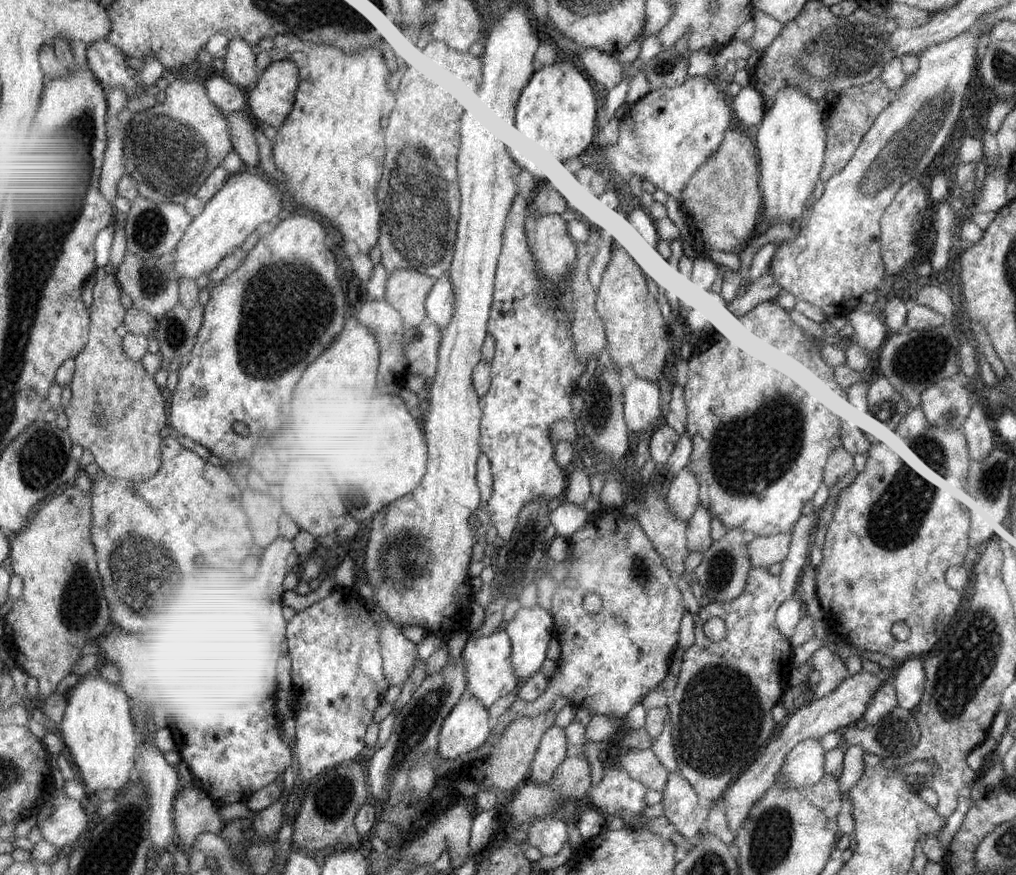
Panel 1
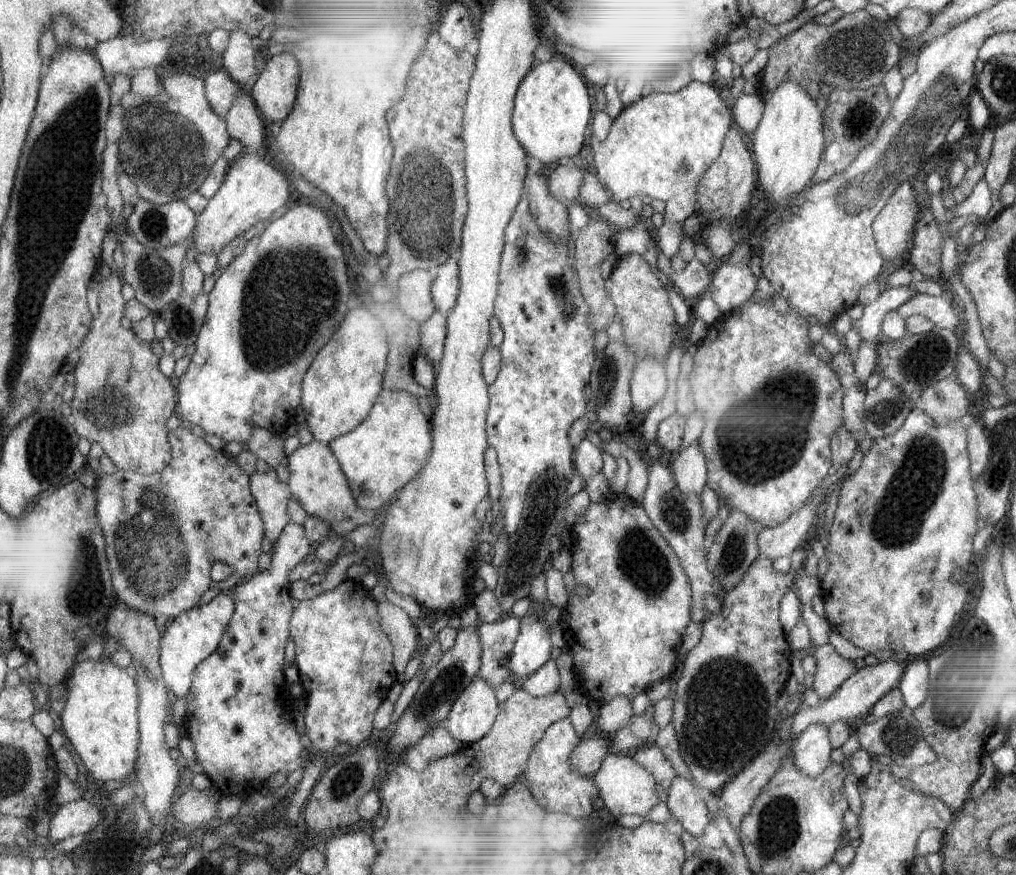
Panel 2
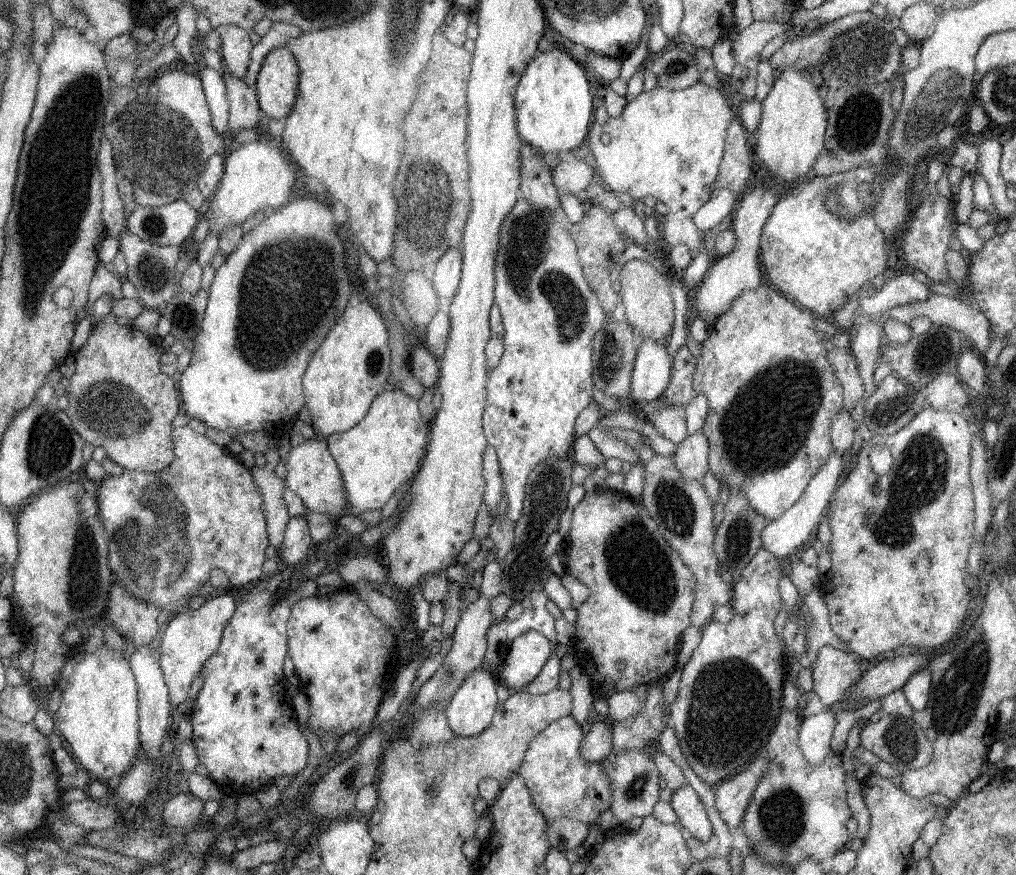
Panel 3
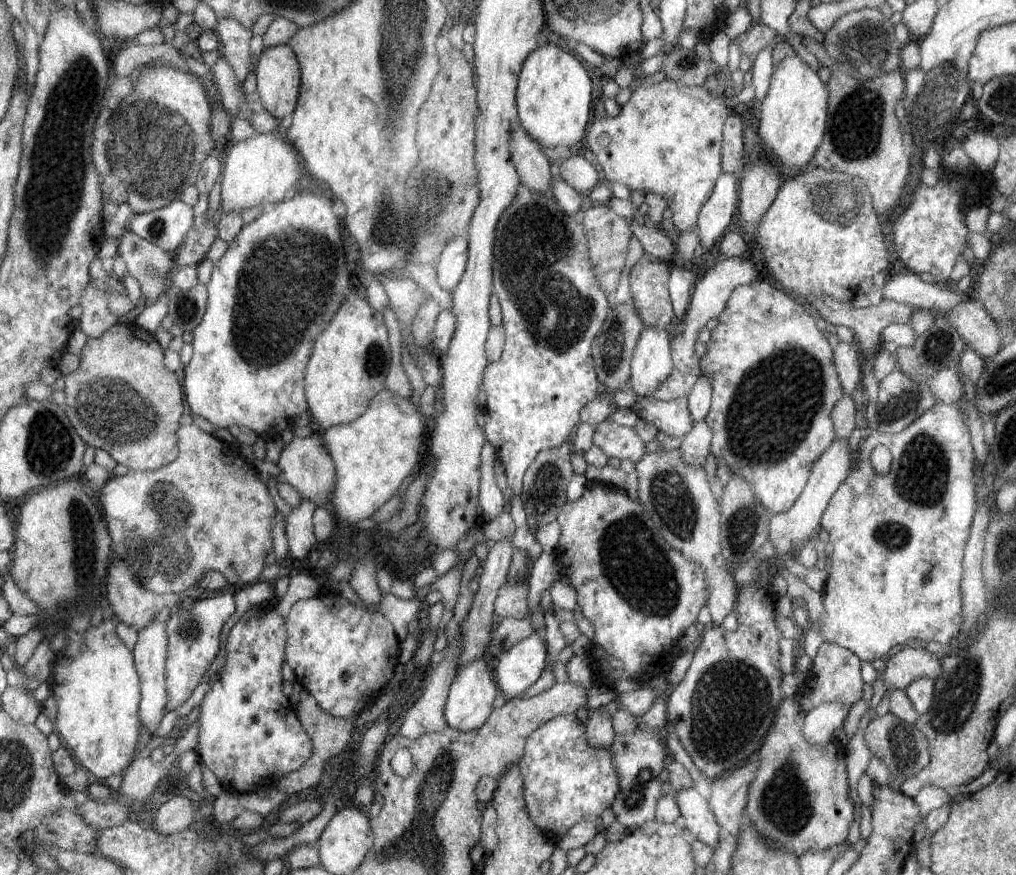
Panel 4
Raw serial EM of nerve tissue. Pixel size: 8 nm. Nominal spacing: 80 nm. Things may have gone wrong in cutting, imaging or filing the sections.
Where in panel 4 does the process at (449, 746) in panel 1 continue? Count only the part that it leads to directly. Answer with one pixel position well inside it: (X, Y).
(472, 699)

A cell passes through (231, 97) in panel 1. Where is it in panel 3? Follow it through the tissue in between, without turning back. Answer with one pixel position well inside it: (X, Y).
(215, 84)

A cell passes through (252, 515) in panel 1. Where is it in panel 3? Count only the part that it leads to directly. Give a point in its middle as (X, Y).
(272, 487)

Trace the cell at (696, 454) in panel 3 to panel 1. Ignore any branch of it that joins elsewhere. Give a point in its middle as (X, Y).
(683, 493)

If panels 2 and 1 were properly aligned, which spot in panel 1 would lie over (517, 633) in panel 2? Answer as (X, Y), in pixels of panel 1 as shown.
(509, 643)

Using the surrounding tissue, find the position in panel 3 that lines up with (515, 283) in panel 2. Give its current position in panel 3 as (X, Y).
(515, 283)

